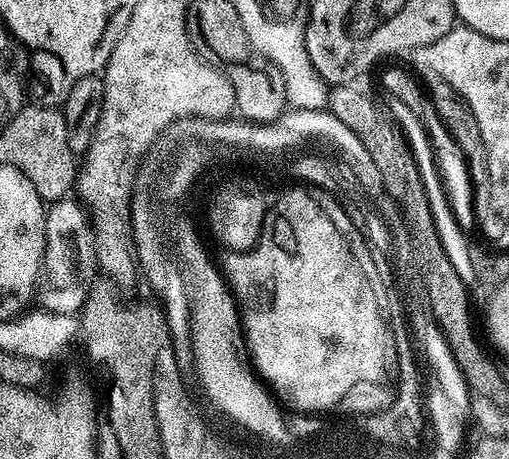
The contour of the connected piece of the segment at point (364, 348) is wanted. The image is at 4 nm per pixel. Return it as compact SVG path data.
M294 186L291 192L284 193L275 204L271 203L267 207L262 232L259 234L258 241L255 242L253 248L250 251L244 252L231 251L229 254L224 255L226 257L220 260L220 268L224 273L226 283L230 285L230 291L233 292L234 299L238 305L244 333L244 344L248 349L249 359L252 361L257 375L279 397L282 395L291 404L291 406L289 405L291 409L306 414L312 410L309 408L332 409L332 401L335 398L342 399L344 397L342 394L343 390L350 388L350 384L357 382L357 380L374 379L374 375L382 368L382 336L388 331L388 324L383 314L374 311L375 299L370 296L370 282L368 278L362 276L360 266L352 267L354 259L350 254L350 250L342 248L345 242L340 234L340 230L336 230L336 226L332 226L332 222L328 222L328 214L324 214L324 210L320 210L320 206L315 202L313 195L309 191L301 192L298 188L302 189L301 187Z

